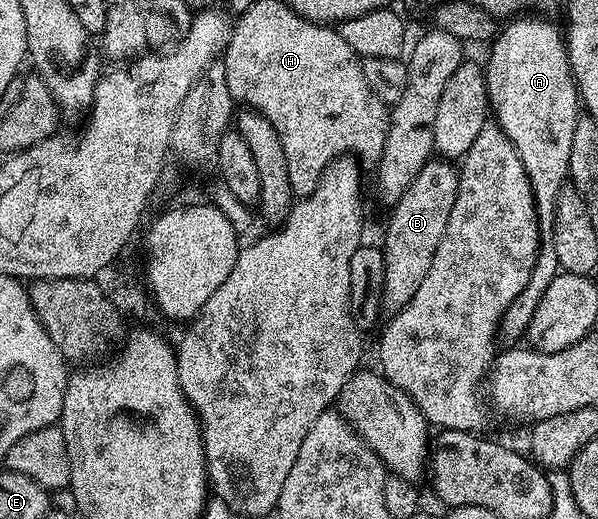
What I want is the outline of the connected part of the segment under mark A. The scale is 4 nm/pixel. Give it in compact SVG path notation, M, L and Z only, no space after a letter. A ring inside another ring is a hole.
M515 16L497 30L497 36L488 45L490 58L484 61L484 72L489 108L498 112L498 128L512 139L522 157L536 203L538 232L546 238L539 244L530 276L531 282L537 283L543 280L542 269L558 269L554 243L550 238L556 199L570 168L572 131L580 116L580 94L573 79L570 58L566 55L565 40L561 36L558 38L534 17L537 16Z

